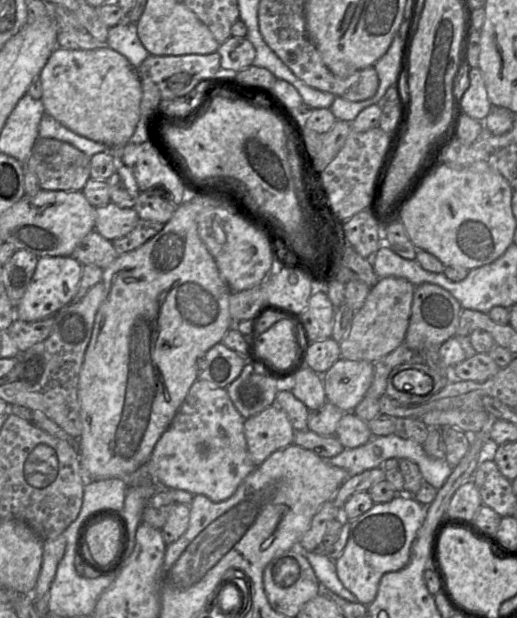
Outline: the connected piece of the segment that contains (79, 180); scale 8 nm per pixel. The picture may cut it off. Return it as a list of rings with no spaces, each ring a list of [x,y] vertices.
[[[39,137],[26,166],[36,174],[43,190],[82,191],[90,179],[90,158],[69,143]]]

